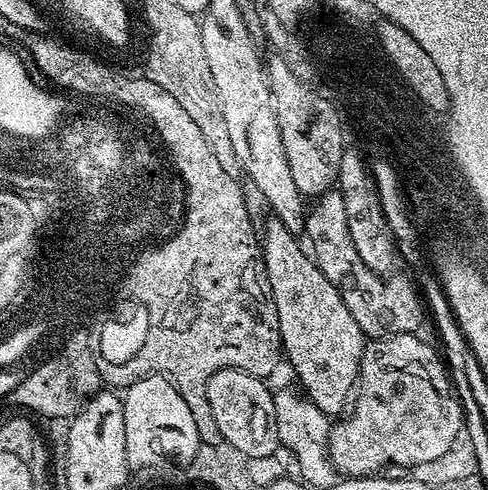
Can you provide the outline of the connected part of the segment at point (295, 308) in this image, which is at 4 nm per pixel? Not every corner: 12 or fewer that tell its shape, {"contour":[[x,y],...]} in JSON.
{"contour":[[261,229],[286,364],[342,414],[365,348],[300,238]]}

